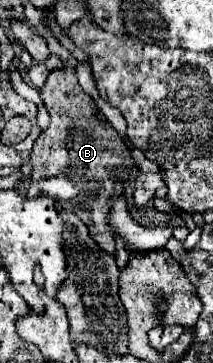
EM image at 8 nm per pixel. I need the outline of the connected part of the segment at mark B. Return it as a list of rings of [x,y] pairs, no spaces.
[[[66,65],[50,71],[44,87],[40,87],[40,97],[50,113],[50,125],[32,149],[30,163],[34,171],[30,175],[28,197],[38,193],[54,197],[60,209],[76,213],[90,227],[92,239],[104,251],[114,253],[114,235],[108,231],[108,207],[112,207],[112,199],[120,191],[126,191],[130,179],[138,179],[140,167],[126,139],[96,115],[98,105],[80,87],[74,67]]]

